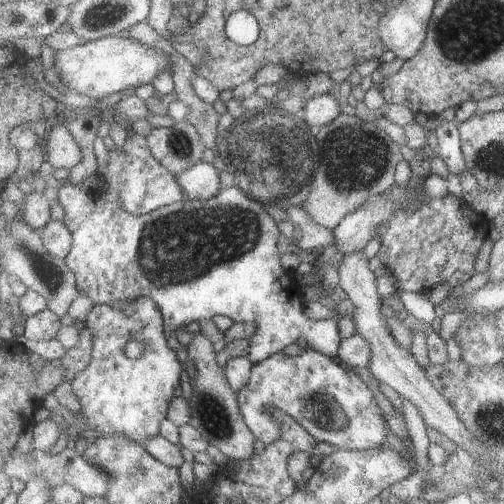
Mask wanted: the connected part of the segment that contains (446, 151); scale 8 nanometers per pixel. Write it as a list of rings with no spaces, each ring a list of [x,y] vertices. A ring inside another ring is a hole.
[[[453,121],[441,123],[434,131],[438,140],[437,154],[445,161],[450,173],[457,177],[467,172],[468,164],[462,152],[462,140],[458,124]]]

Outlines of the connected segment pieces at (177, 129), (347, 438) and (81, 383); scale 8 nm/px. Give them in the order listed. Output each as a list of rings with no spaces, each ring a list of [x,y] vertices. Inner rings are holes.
[[[189,121],[153,129],[147,138],[155,158],[175,175],[203,162],[207,146],[198,128]]]
[[[309,348],[300,355],[287,356],[282,353],[275,353],[262,363],[254,363],[250,381],[238,392],[238,401],[242,406],[242,413],[246,418],[246,423],[251,427],[251,430],[256,434],[257,438],[266,445],[273,444],[273,442],[281,436],[280,426],[278,425],[278,422],[275,422],[275,419],[273,419],[270,414],[273,409],[281,409],[287,414],[290,414],[290,416],[293,417],[299,424],[302,424],[303,428],[306,428],[318,441],[333,444],[339,449],[344,448],[346,451],[369,450],[375,448],[375,446],[382,447],[385,443],[387,443],[387,428],[385,428],[385,418],[383,417],[381,405],[379,406],[379,404],[375,402],[375,396],[373,396],[373,392],[369,390],[369,386],[365,384],[363,376],[360,372],[352,371],[350,368],[348,368],[348,370],[341,368],[338,364],[338,360],[339,358],[336,358],[335,362],[334,358],[328,357],[323,353]]]
[[[140,296],[124,299],[122,308],[113,308],[111,303],[94,305],[85,319],[85,325],[94,333],[94,354],[91,364],[77,374],[72,380],[75,394],[80,398],[82,416],[90,425],[87,430],[93,429],[97,437],[109,435],[125,435],[139,443],[159,436],[163,420],[168,418],[170,402],[179,391],[183,366],[175,354],[167,346],[167,338],[163,334],[164,316],[157,303],[150,298]],[[138,340],[146,344],[146,354],[141,359],[132,359],[126,355],[127,343]]]

